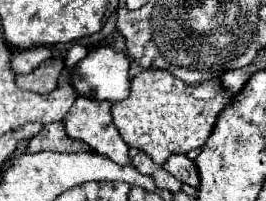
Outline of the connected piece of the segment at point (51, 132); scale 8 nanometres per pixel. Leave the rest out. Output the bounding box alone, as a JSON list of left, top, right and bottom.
[26,121,90,153]

